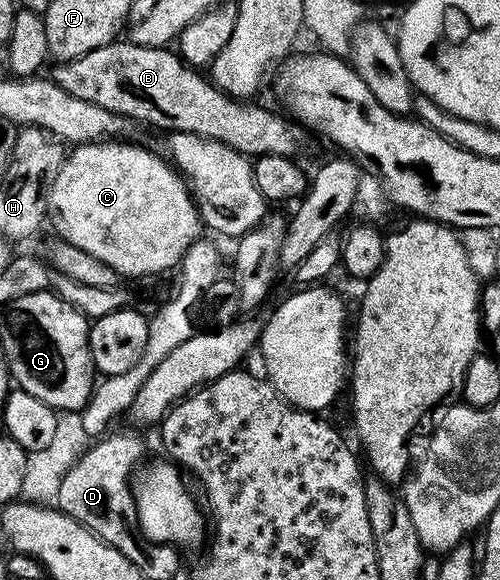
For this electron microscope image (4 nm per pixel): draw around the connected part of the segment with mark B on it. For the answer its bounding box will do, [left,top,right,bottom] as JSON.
[53,41,304,157]

